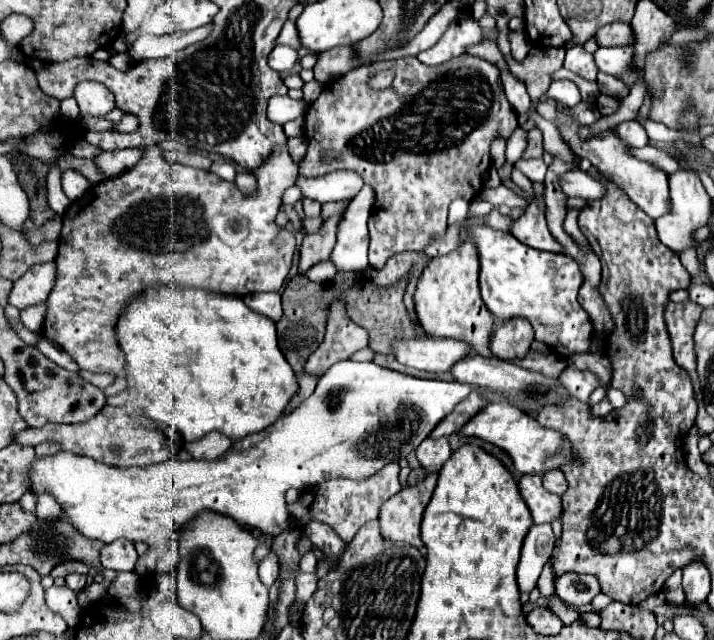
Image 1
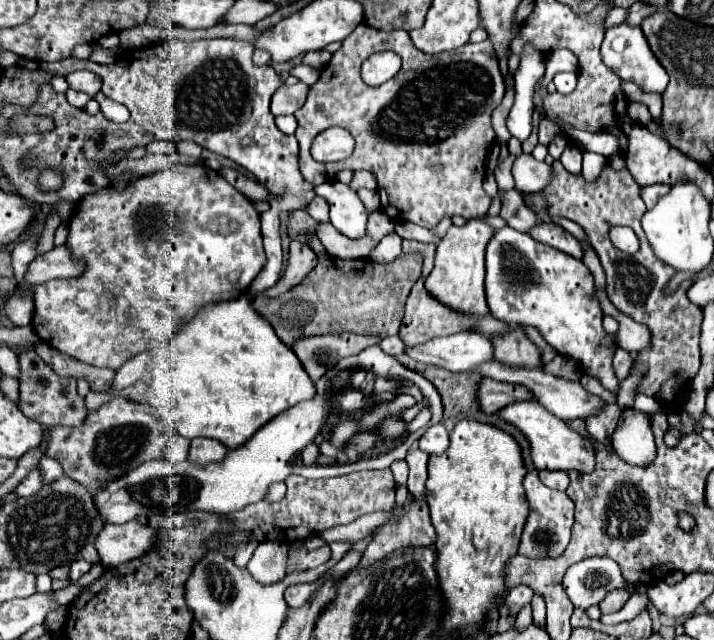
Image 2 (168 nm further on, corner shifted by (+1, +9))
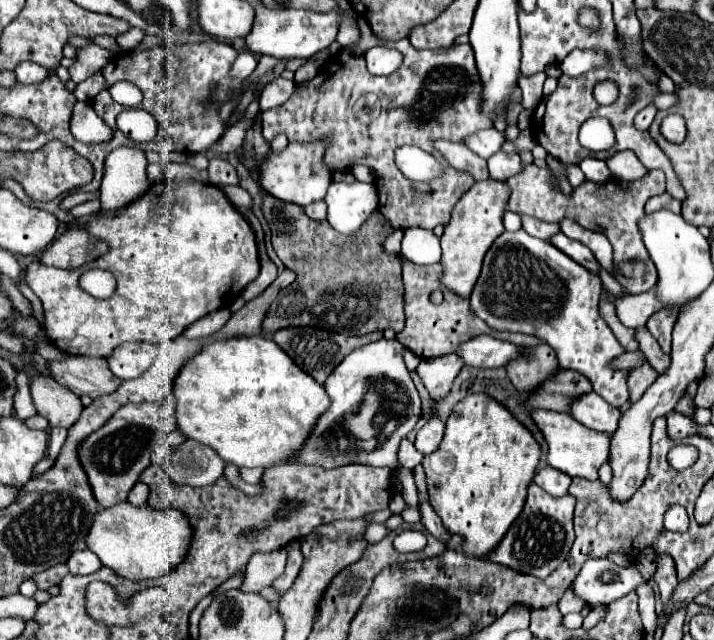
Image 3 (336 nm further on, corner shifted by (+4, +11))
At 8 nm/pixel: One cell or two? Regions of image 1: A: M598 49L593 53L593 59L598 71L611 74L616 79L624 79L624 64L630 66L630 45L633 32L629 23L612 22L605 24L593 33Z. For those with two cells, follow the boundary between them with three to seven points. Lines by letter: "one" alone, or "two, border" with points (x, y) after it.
A: two, border (629, 46), (620, 44), (618, 46), (599, 47)

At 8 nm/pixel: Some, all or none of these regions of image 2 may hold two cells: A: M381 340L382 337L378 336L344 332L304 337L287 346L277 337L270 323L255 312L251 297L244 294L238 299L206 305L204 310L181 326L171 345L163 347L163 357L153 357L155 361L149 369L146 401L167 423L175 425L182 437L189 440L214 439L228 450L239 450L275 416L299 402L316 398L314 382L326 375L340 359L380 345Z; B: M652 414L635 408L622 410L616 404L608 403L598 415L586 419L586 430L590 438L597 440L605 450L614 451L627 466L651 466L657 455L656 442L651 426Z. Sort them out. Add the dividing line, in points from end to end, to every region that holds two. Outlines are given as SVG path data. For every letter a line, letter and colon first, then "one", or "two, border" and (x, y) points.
A: two, border (290, 346), (302, 368), (313, 382)
B: two, border (622, 410), (611, 435), (611, 450)

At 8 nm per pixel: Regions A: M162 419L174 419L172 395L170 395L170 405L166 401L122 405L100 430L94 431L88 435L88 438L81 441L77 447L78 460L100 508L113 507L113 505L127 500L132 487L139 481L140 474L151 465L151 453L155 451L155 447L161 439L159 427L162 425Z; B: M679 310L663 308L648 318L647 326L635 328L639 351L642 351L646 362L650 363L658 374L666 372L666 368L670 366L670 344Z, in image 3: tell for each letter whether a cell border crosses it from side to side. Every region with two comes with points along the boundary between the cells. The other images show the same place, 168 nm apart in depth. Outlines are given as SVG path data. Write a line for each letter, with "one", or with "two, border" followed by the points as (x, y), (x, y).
A: one
B: two, border (647, 326), (649, 333), (661, 349), (668, 354)

